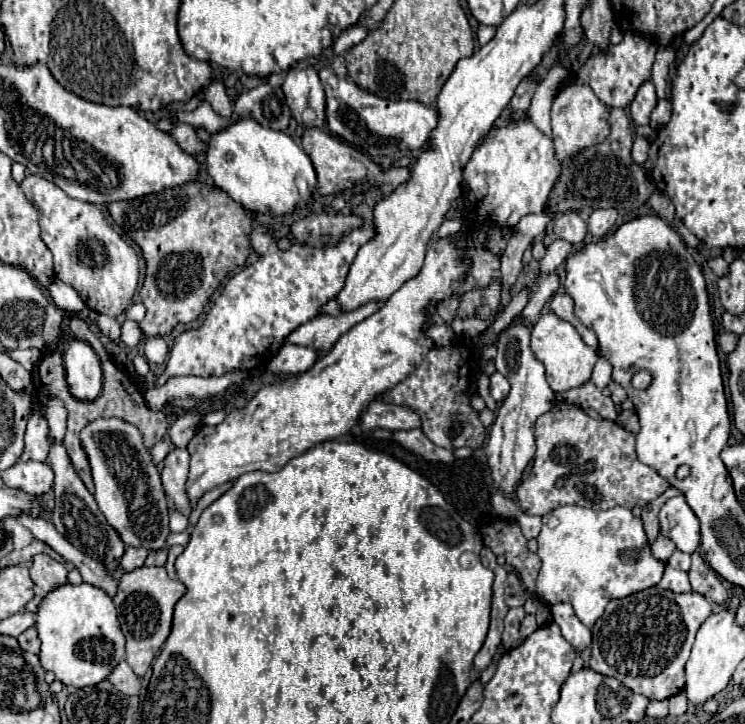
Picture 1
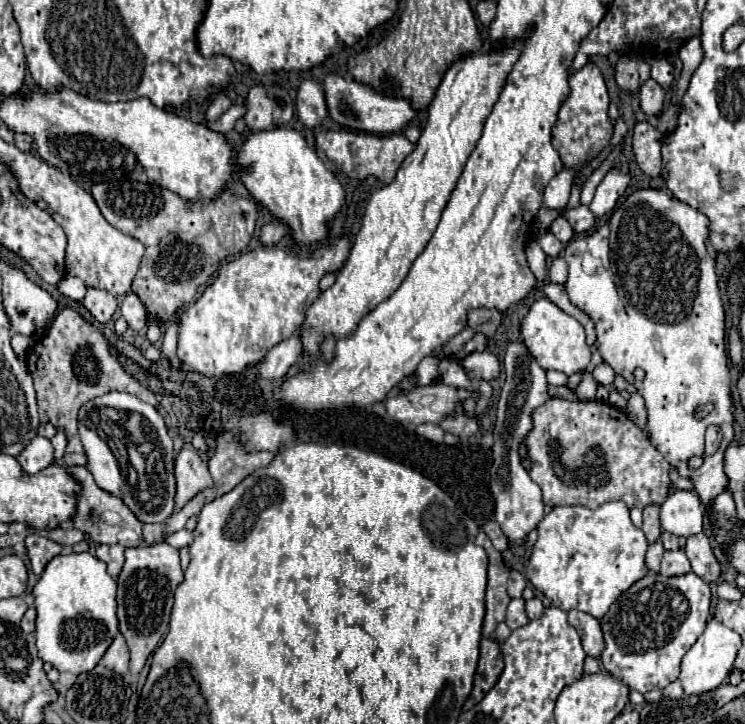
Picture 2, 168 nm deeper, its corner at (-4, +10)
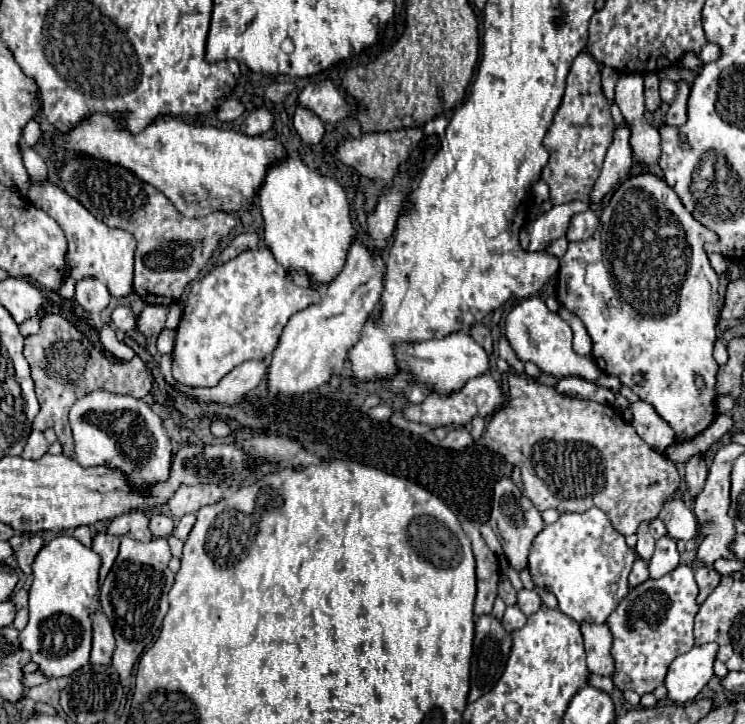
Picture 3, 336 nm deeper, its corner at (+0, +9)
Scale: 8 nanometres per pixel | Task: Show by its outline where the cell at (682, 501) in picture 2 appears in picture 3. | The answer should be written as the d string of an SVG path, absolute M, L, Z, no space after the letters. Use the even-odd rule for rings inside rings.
M681 498L667 502L659 514L663 518L669 538L673 540L691 540L697 534L697 518L695 514L683 504Z

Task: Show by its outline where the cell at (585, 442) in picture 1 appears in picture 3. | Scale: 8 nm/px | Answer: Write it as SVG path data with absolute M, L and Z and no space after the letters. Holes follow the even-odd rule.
M509 376L509 406L495 412L483 432L483 440L489 450L501 454L513 464L513 482L535 504L539 512L555 508L559 514L585 512L593 506L601 508L613 528L623 534L635 534L637 526L645 520L657 518L663 504L679 488L681 476L675 464L661 452L645 444L635 428L627 424L615 408L591 400L577 400L559 394L551 386L529 382L523 376Z

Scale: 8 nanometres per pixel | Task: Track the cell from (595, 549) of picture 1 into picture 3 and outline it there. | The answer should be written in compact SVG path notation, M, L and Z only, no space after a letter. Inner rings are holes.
M589 508L583 514L561 514L555 524L543 528L539 538L535 538L535 544L529 554L529 572L533 576L535 586L543 586L557 596L561 612L565 612L577 622L605 624L609 614L621 602L621 598L625 598L629 592L627 576L635 558L637 554L625 544L625 536L621 536L611 526L611 522L607 522L607 514L603 514L603 510L599 508Z

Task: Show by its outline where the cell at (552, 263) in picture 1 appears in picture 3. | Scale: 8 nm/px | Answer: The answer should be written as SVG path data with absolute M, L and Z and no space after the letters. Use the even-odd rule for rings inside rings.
M579 200L549 208L533 224L529 224L525 230L521 230L521 234L519 234L521 246L529 252L545 250L553 240L567 234L567 226L569 226L571 216L575 216L587 208L589 206Z

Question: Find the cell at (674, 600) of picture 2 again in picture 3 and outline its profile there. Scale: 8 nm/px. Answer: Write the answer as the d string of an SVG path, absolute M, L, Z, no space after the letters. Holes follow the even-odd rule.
M679 564L663 578L639 584L623 598L623 602L619 602L607 624L615 636L613 658L617 672L613 682L621 692L653 692L659 684L663 684L667 666L679 654L685 654L693 648L693 618L699 610L695 596L697 582L693 578L693 570L685 564Z

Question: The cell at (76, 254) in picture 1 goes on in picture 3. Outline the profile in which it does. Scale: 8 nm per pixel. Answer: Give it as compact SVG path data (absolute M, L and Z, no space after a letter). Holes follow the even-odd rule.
M41 182L31 184L29 188L29 200L45 210L65 232L69 242L67 252L67 270L69 276L79 280L85 276L99 278L109 288L111 296L125 298L133 292L133 254L135 254L135 238L117 228L109 228L107 224L99 222L87 208L83 208L75 198L71 198L65 190L61 190L57 184Z

